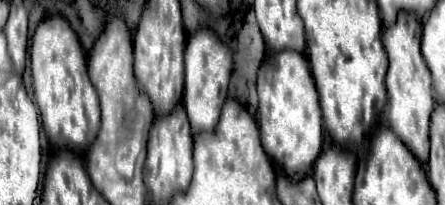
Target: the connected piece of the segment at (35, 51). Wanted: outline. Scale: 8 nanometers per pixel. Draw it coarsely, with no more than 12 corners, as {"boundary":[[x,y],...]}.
{"boundary":[[65,17],[37,25],[35,99],[49,141],[85,151],[97,91]]}

